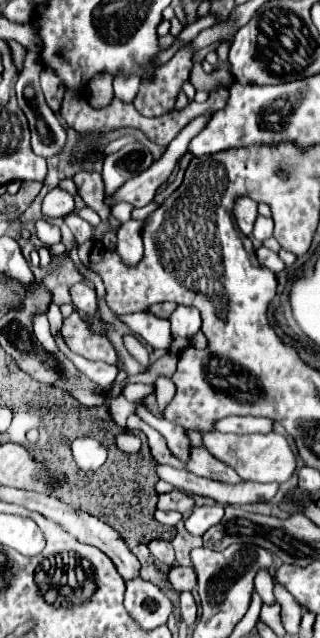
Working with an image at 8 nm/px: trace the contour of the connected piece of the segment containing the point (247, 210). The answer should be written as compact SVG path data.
M237 198L235 202L235 218L237 218L237 226L239 230L249 236L251 230L253 230L253 224L255 224L255 218L257 218L257 202L253 198Z

